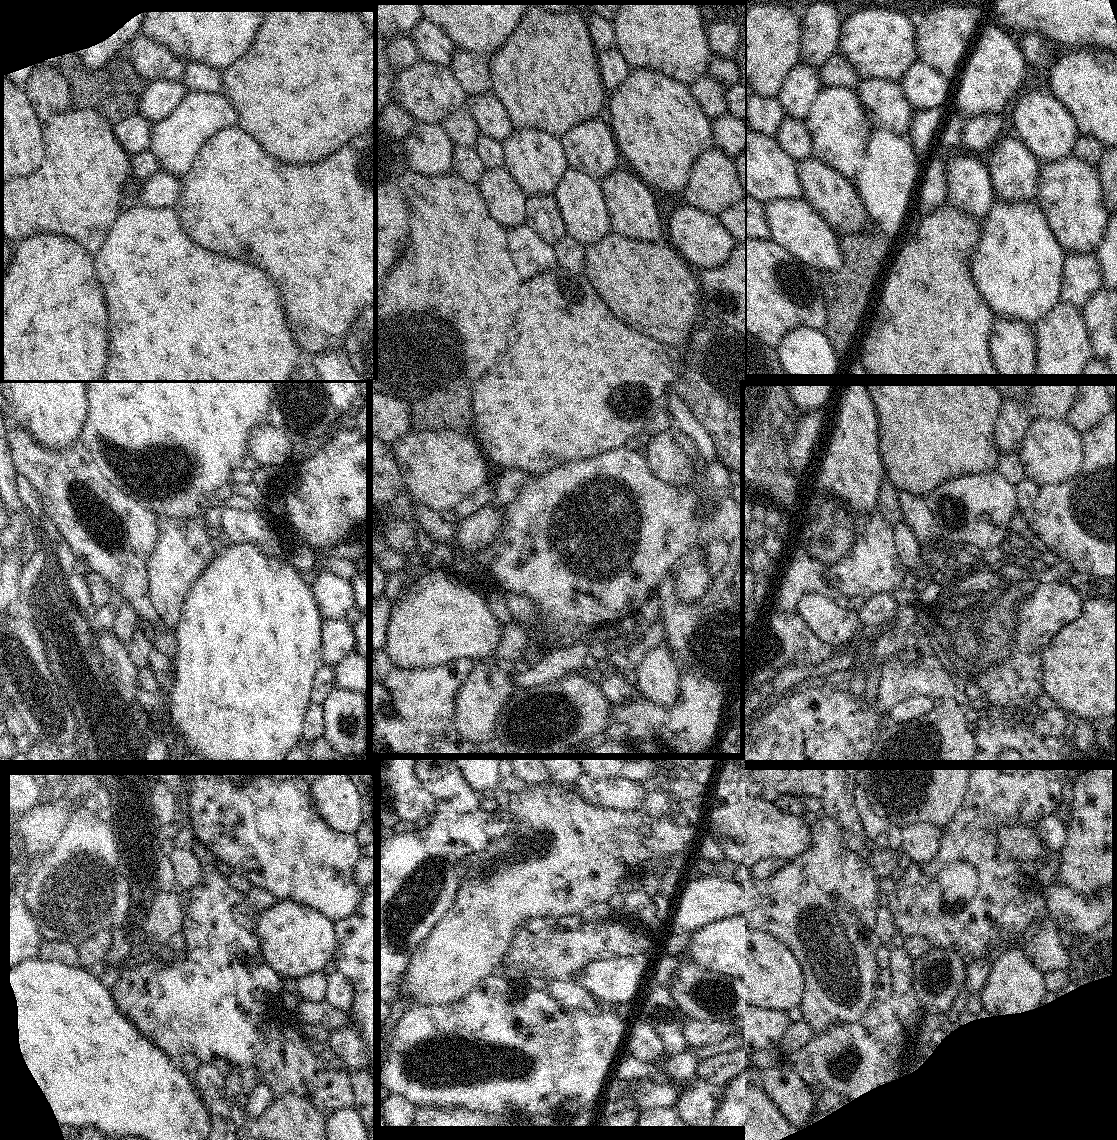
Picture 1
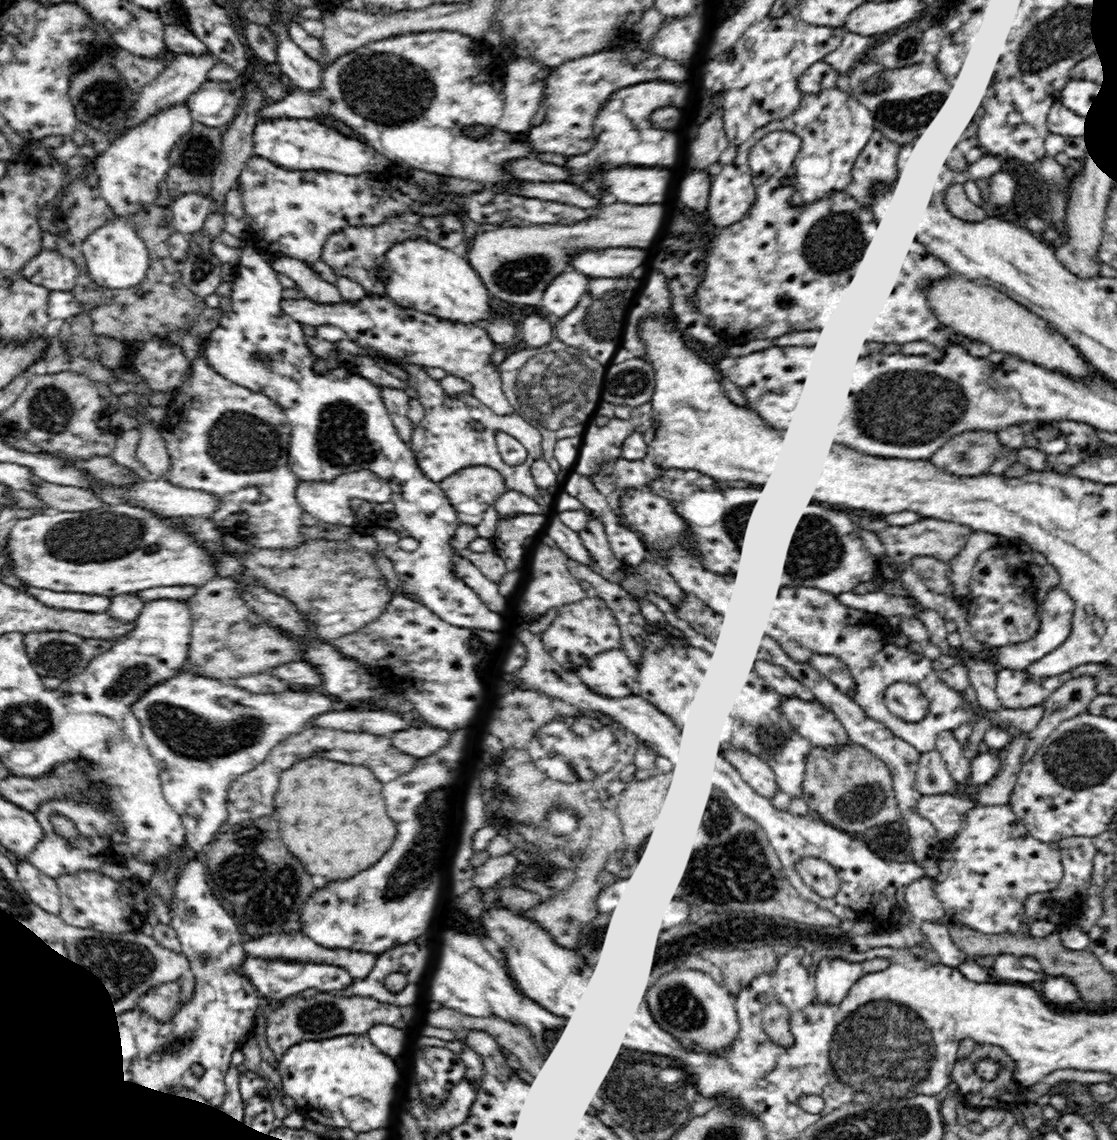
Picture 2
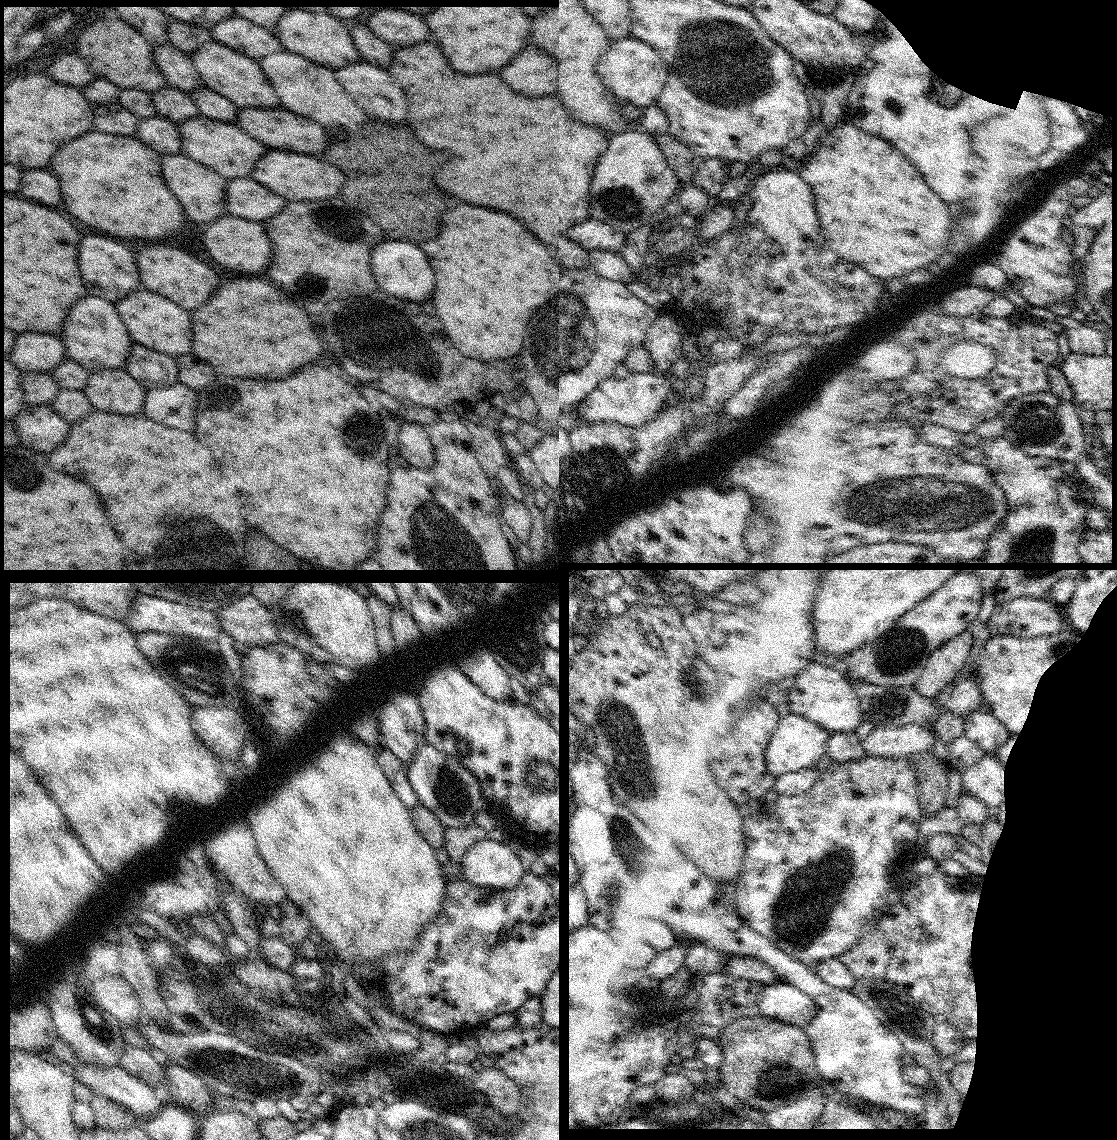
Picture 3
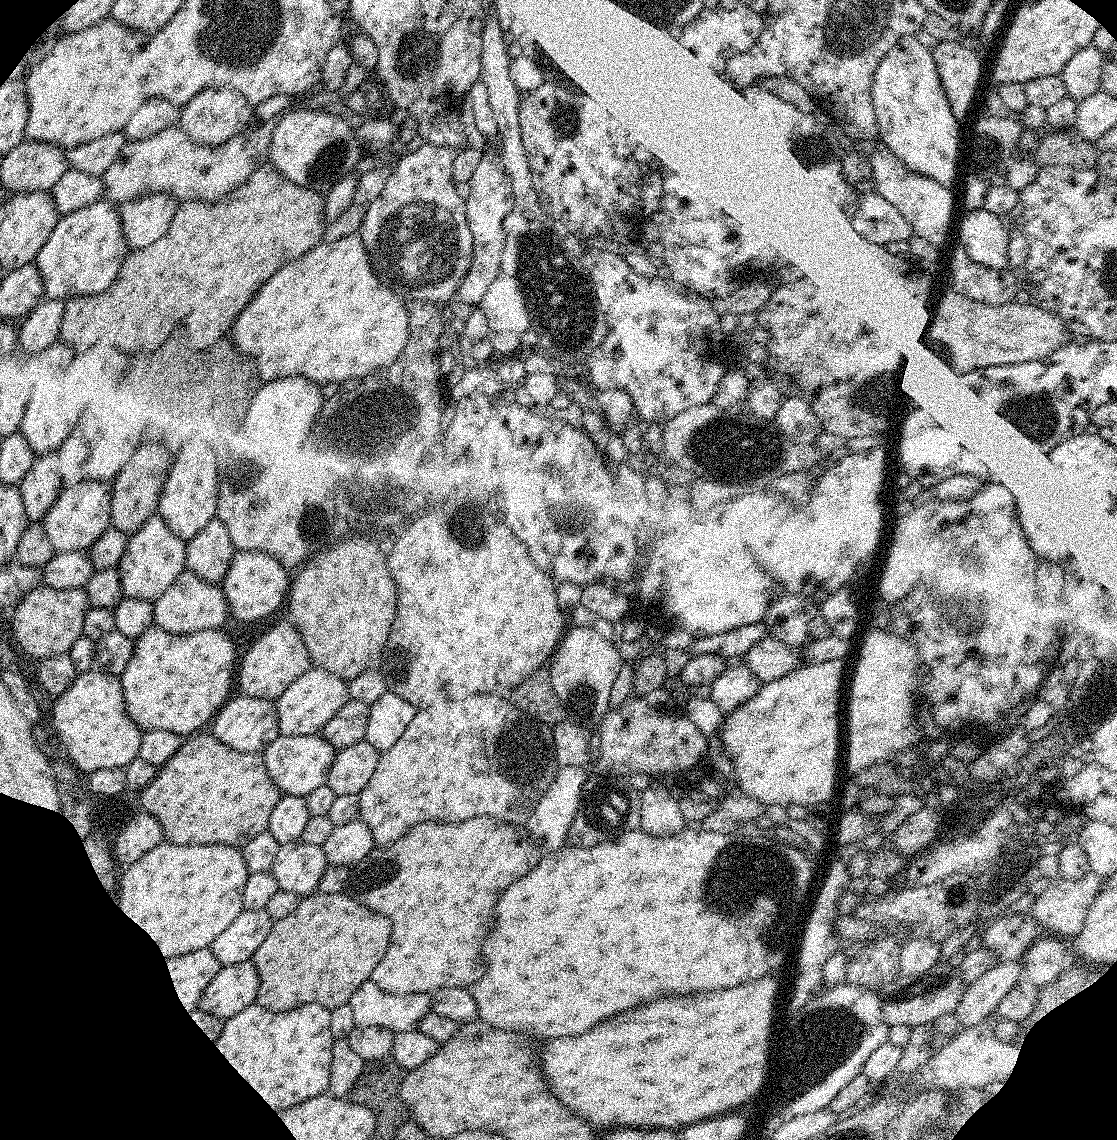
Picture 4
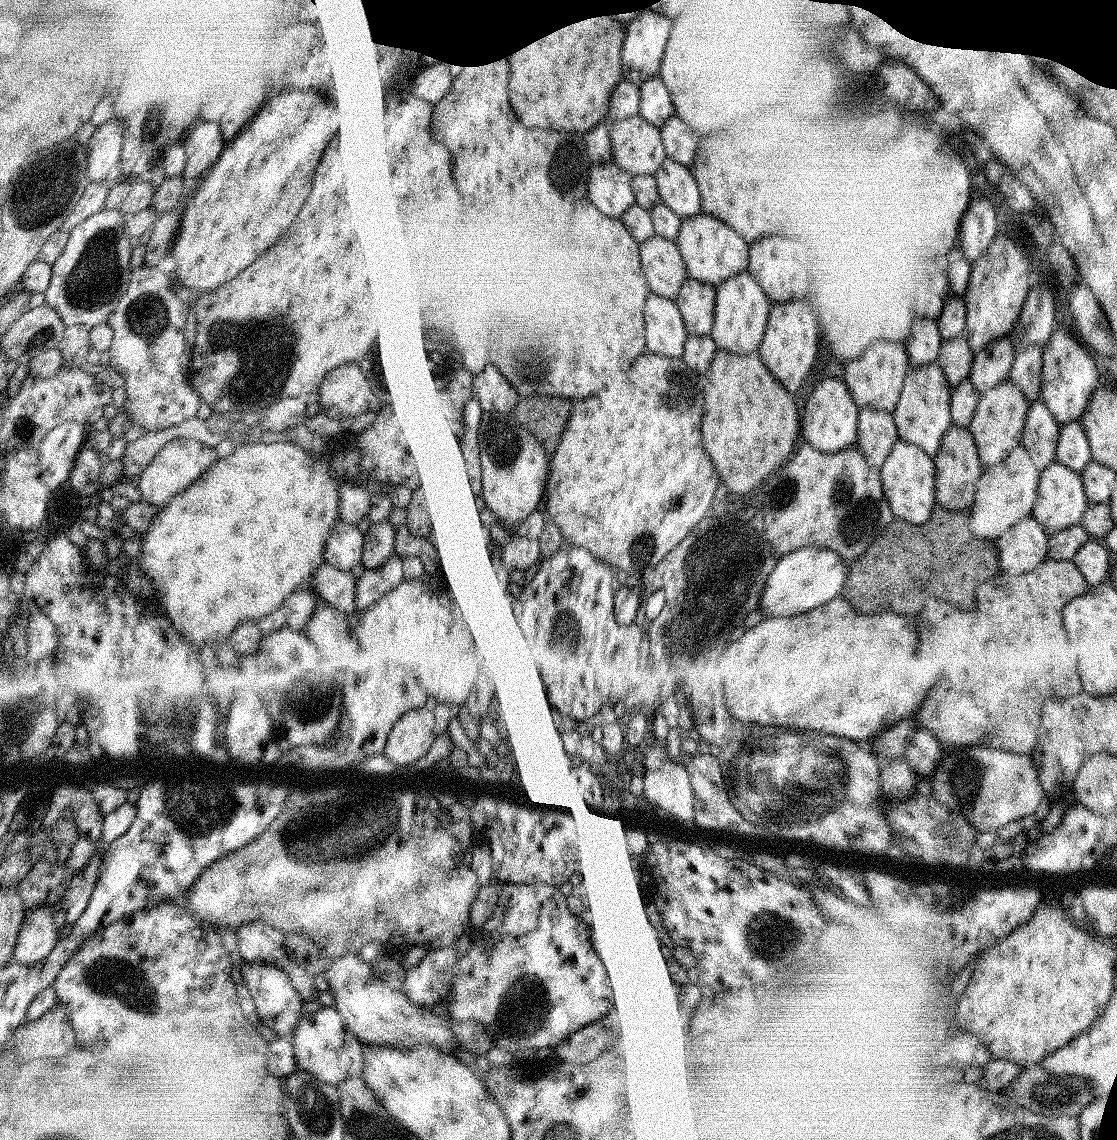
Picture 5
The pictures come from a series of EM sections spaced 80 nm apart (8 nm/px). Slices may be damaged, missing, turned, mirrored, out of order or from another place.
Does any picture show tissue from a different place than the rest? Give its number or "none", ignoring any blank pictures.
2

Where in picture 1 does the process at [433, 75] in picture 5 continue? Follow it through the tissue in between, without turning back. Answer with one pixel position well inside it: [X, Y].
[162, 187]

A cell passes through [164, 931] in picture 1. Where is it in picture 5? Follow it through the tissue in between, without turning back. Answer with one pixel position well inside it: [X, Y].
[42, 736]

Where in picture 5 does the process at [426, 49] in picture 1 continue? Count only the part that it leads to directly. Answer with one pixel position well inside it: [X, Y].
[656, 103]

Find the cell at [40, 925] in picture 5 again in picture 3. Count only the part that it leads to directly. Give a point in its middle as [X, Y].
[782, 1002]

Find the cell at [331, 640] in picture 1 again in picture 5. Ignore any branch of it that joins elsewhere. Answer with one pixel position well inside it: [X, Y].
[331, 586]

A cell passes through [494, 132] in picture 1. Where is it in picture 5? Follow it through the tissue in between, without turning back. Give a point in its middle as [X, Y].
[678, 191]

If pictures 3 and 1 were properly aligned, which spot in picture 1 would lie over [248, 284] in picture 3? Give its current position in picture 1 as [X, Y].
[672, 255]

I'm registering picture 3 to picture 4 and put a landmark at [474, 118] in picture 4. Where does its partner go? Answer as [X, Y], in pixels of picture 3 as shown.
[694, 357]

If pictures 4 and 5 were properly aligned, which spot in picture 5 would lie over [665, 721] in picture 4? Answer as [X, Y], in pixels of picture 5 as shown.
[383, 484]

